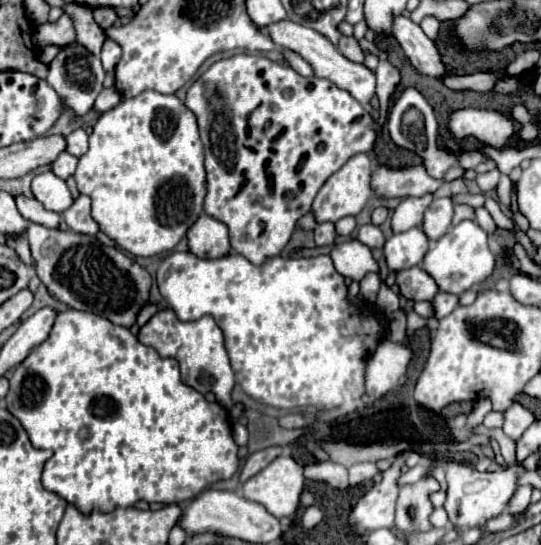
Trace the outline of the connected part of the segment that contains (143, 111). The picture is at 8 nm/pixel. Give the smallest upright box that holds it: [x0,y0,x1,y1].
[73,90,205,258]

